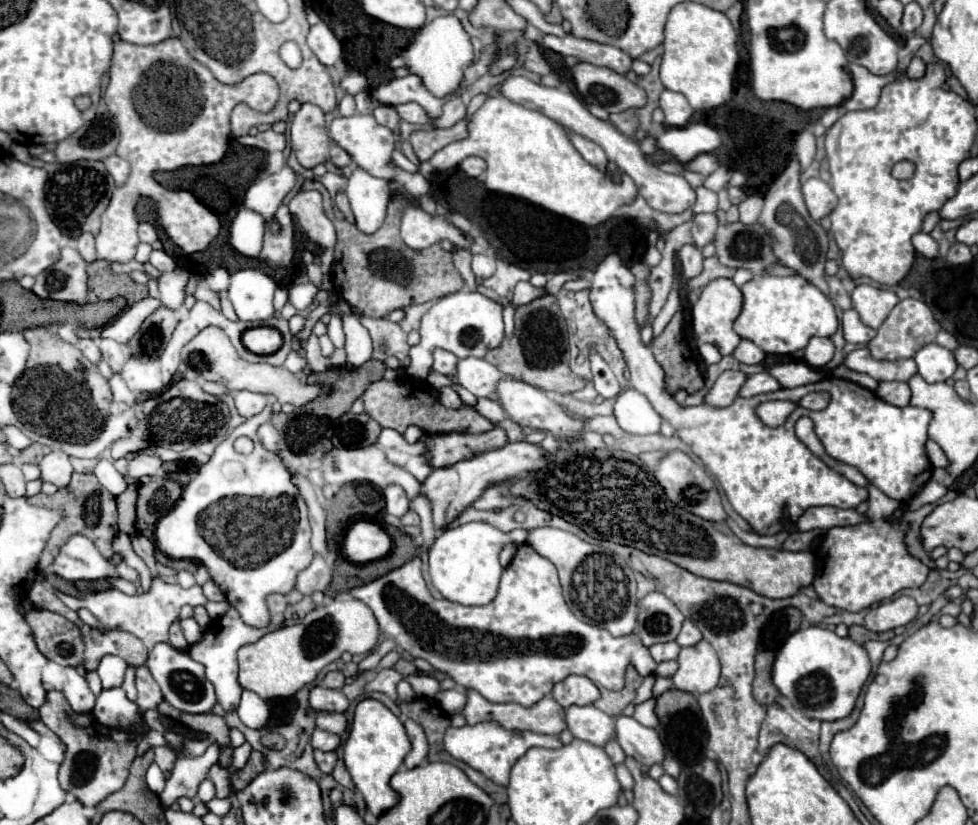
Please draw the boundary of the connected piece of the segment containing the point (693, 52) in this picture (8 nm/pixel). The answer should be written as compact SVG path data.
M693 1L675 5L671 9L667 25L665 25L663 47L665 47L665 51L663 51L663 59L661 59L659 77L661 77L661 83L665 85L665 89L683 93L695 111L707 111L707 109L721 107L731 99L733 73L737 67L739 51L737 51L737 33L733 29L731 21L725 17L725 13L713 11L713 9L709 9L701 3L693 3Z

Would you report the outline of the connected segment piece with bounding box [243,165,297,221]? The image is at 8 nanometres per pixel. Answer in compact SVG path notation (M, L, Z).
M285 165L281 171L257 179L245 193L245 205L247 209L253 209L257 213L265 213L265 219L271 221L277 213L279 205L283 203L285 195L295 187L295 171Z

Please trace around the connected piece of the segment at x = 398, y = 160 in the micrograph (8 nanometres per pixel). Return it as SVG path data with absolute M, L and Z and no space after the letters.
M395 151L395 153L391 155L391 163L393 163L395 167L403 169L403 171L409 171L409 173L417 173L417 171L419 171L417 165L413 165L401 151Z

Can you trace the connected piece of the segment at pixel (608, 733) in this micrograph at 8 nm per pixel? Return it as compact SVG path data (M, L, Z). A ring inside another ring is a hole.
M571 705L565 711L567 729L573 733L573 737L583 741L593 741L593 745L605 745L615 739L615 723L613 717L597 709L595 705Z

